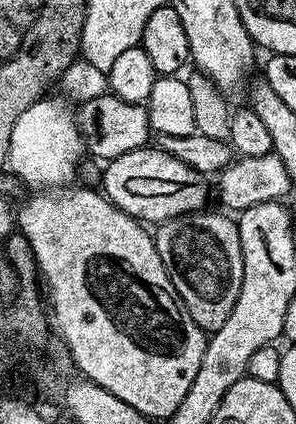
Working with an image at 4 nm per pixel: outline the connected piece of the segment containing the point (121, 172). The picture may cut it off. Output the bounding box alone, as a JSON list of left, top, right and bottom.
[101,145,212,225]

